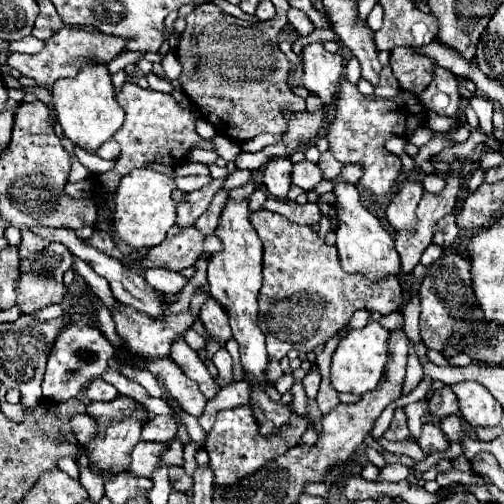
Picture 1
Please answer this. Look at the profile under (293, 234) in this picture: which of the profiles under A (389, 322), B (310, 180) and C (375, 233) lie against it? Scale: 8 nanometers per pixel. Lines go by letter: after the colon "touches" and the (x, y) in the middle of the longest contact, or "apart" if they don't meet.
A: touches (391, 311)
B: apart
C: touches (359, 271)

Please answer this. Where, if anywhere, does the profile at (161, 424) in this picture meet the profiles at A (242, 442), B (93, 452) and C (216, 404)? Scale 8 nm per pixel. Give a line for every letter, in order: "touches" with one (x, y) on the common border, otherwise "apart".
A: apart
B: touches (142, 426)
C: apart

